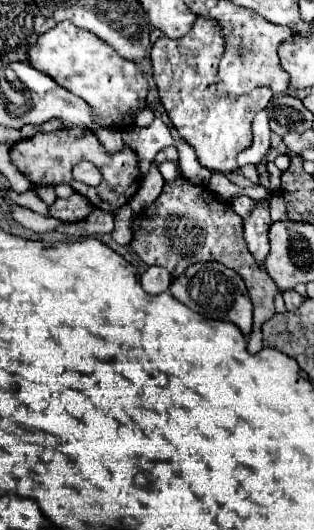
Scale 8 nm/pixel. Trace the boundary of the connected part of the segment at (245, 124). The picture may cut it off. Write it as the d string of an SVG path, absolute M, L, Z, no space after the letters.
M198 17L192 31L184 35L184 45L180 39L162 35L154 43L150 59L164 109L180 137L194 147L200 165L210 171L236 171L236 155L252 143L252 117L270 103L272 91L268 87L258 87L256 91L238 97L218 97L210 93L208 85L218 79L218 59L222 51L224 39L218 23L214 19Z

